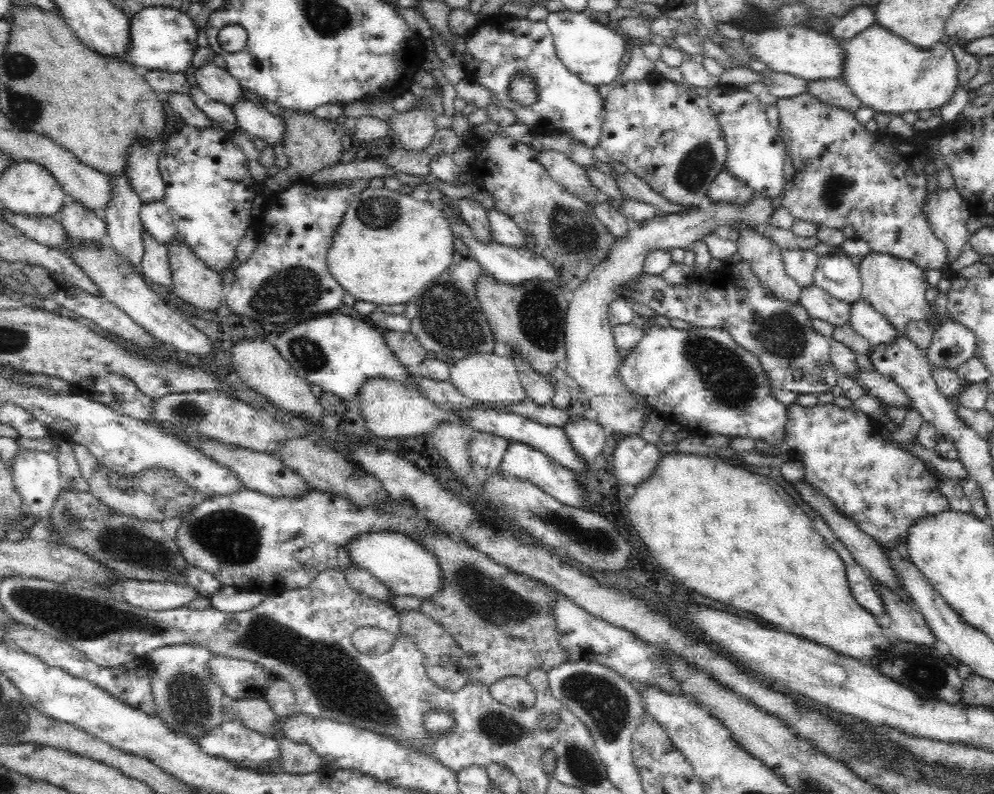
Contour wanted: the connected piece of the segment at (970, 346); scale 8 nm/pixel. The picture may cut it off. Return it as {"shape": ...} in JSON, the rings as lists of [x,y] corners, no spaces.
{"shape":[[[946,320],[932,336],[932,342],[926,350],[926,360],[932,368],[948,368],[954,370],[966,360],[974,358],[976,336],[962,324],[954,320]]]}

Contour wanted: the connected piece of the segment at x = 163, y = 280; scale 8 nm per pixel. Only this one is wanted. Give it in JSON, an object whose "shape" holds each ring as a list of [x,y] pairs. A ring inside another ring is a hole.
{"shape":[[[146,230],[142,232],[144,240],[144,256],[142,266],[138,268],[144,280],[150,280],[160,286],[172,286],[172,272],[170,272],[170,260],[168,260],[168,246],[156,242]]]}

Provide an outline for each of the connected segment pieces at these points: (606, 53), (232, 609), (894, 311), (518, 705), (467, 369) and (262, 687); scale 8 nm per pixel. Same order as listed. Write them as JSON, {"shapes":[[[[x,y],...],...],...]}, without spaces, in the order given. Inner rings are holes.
{"shapes":[[[[568,10],[550,12],[546,24],[554,36],[554,48],[560,62],[570,70],[570,74],[578,76],[580,82],[600,88],[618,80],[618,68],[624,56],[624,48],[628,46],[624,38],[620,38],[606,26],[594,22],[594,18],[590,18],[588,14],[574,14]]],[[[222,586],[220,592],[212,594],[212,608],[226,612],[226,614],[236,614],[236,612],[250,612],[256,608],[268,594],[262,594],[260,590],[238,590],[238,588],[228,588]]],[[[868,254],[858,266],[862,276],[862,300],[872,304],[902,336],[906,336],[906,322],[928,322],[928,312],[932,312],[934,306],[926,302],[926,290],[930,284],[926,282],[924,268],[918,268],[910,260],[898,260],[890,254]]],[[[502,678],[490,686],[492,698],[506,704],[510,710],[526,710],[536,704],[536,690],[526,678]]],[[[480,352],[474,356],[466,356],[460,362],[454,362],[450,366],[450,382],[464,398],[470,398],[478,404],[486,404],[488,408],[500,408],[500,410],[514,408],[516,404],[520,404],[528,398],[524,384],[520,382],[520,372],[518,372],[514,360],[504,354]]],[[[214,656],[208,662],[208,670],[212,680],[224,690],[224,696],[236,700],[248,698],[266,698],[270,688],[268,684],[268,670],[260,664],[248,660],[234,660],[226,656]]]]}

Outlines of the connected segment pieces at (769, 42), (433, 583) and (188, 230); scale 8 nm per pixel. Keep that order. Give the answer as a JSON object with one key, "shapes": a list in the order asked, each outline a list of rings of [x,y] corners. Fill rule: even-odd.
{"shapes":[[[[800,26],[776,28],[776,30],[764,30],[764,32],[746,32],[742,38],[742,44],[754,60],[764,62],[770,70],[796,76],[798,80],[804,80],[804,82],[842,80],[844,76],[846,52],[830,34],[822,34]]],[[[374,532],[360,534],[348,542],[352,564],[370,572],[376,580],[380,580],[394,596],[414,596],[420,600],[430,600],[438,592],[444,590],[444,570],[440,570],[440,562],[434,554],[430,554],[420,542],[414,542],[410,536],[390,534],[390,532]]],[[[178,126],[176,132],[164,140],[164,150],[160,152],[160,174],[166,184],[164,202],[170,208],[174,222],[178,226],[178,236],[186,240],[192,254],[202,260],[210,270],[222,274],[226,266],[234,262],[234,252],[240,240],[250,230],[250,208],[256,198],[256,180],[250,176],[246,154],[228,138],[228,132],[222,128],[194,128]]]]}

